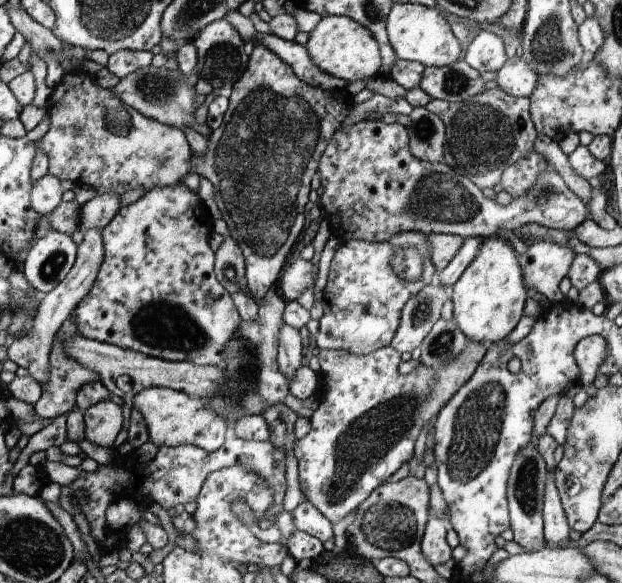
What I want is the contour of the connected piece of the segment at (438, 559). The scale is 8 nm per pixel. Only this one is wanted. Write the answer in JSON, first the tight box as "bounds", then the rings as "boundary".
{"bounds":[421,516,452,567],"boundary":[[[433,516],[428,519],[426,531],[421,543],[423,557],[436,567],[452,558],[452,549],[447,543],[447,532],[451,529],[445,518]]]}

